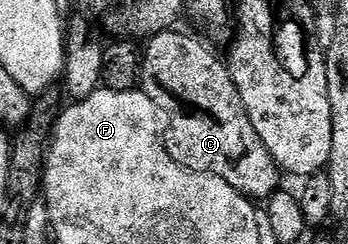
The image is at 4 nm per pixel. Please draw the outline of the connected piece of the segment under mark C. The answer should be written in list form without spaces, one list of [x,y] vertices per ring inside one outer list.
[[[176,29],[164,30],[162,34],[148,39],[146,46],[149,47],[144,47],[141,59],[140,89],[155,103],[167,123],[163,134],[165,150],[171,156],[171,160],[187,167],[188,170],[197,174],[214,174],[217,178],[227,180],[231,188],[235,188],[250,200],[267,200],[277,193],[282,185],[283,174],[274,162],[271,152],[267,152],[263,140],[259,140],[259,132],[255,132],[243,108],[243,100],[235,88],[235,80],[228,65],[222,59],[220,62],[199,39],[192,38],[189,34],[177,33]]]

